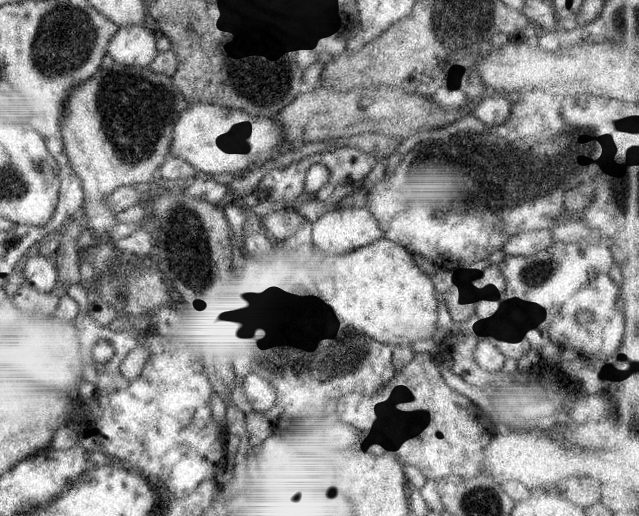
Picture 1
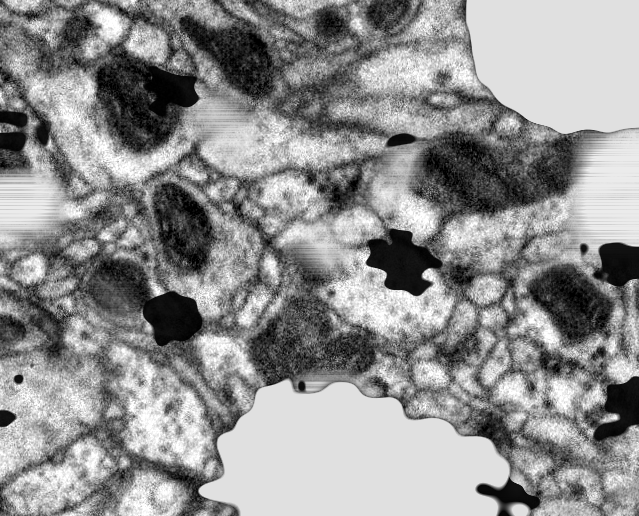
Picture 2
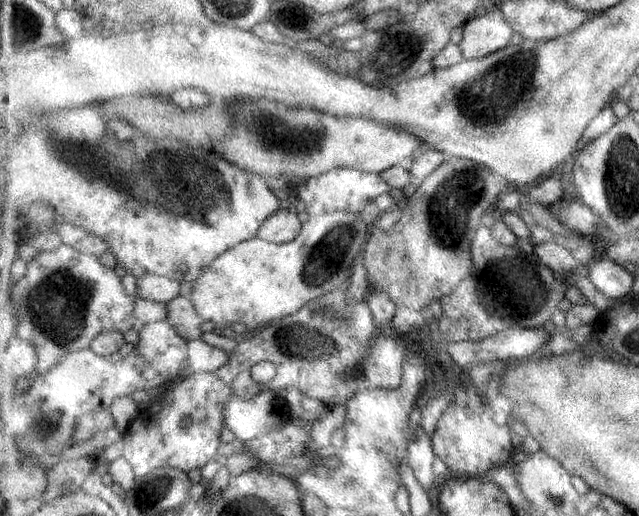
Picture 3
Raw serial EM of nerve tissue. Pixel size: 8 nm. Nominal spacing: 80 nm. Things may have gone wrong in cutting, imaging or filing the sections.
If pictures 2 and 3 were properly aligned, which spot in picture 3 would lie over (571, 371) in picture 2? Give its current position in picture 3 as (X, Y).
(63, 362)

